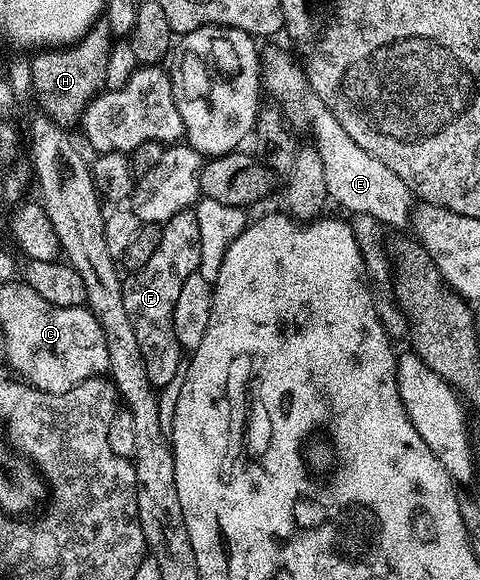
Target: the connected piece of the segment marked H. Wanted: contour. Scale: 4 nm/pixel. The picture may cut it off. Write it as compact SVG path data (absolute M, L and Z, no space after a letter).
M105 21L94 23L81 39L66 47L56 47L54 49L43 49L38 52L36 59L30 60L31 64L31 84L34 94L39 94L39 99L43 102L42 110L50 115L56 123L60 125L78 124L83 117L84 109L95 100L96 95L106 88L105 69L109 66L109 53L113 46L113 36L109 25Z

